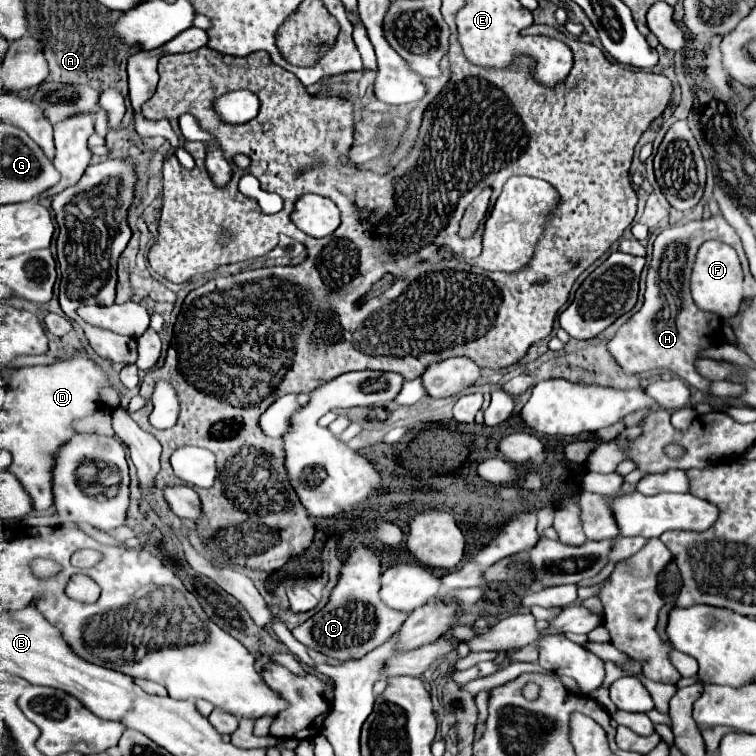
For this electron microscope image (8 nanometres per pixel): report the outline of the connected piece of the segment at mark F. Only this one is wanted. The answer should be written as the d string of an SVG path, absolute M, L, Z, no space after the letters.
M720 240L704 242L692 266L690 290L692 290L692 300L700 310L718 314L724 320L734 316L742 304L742 266L736 250Z

